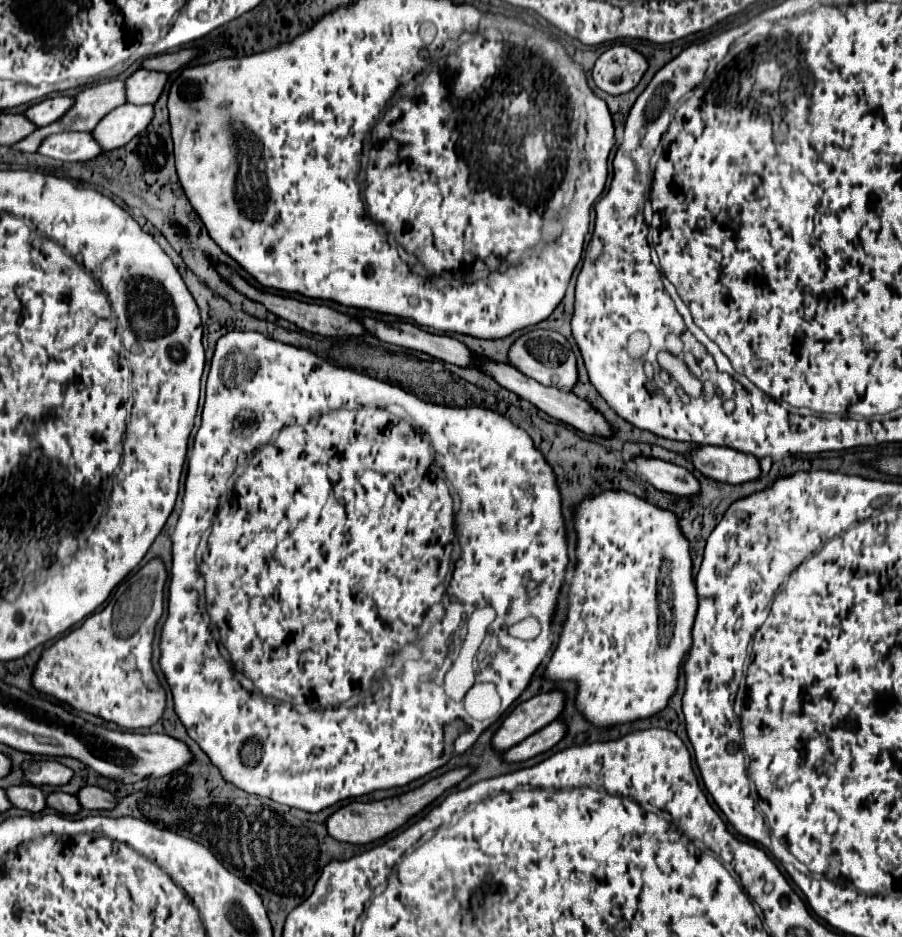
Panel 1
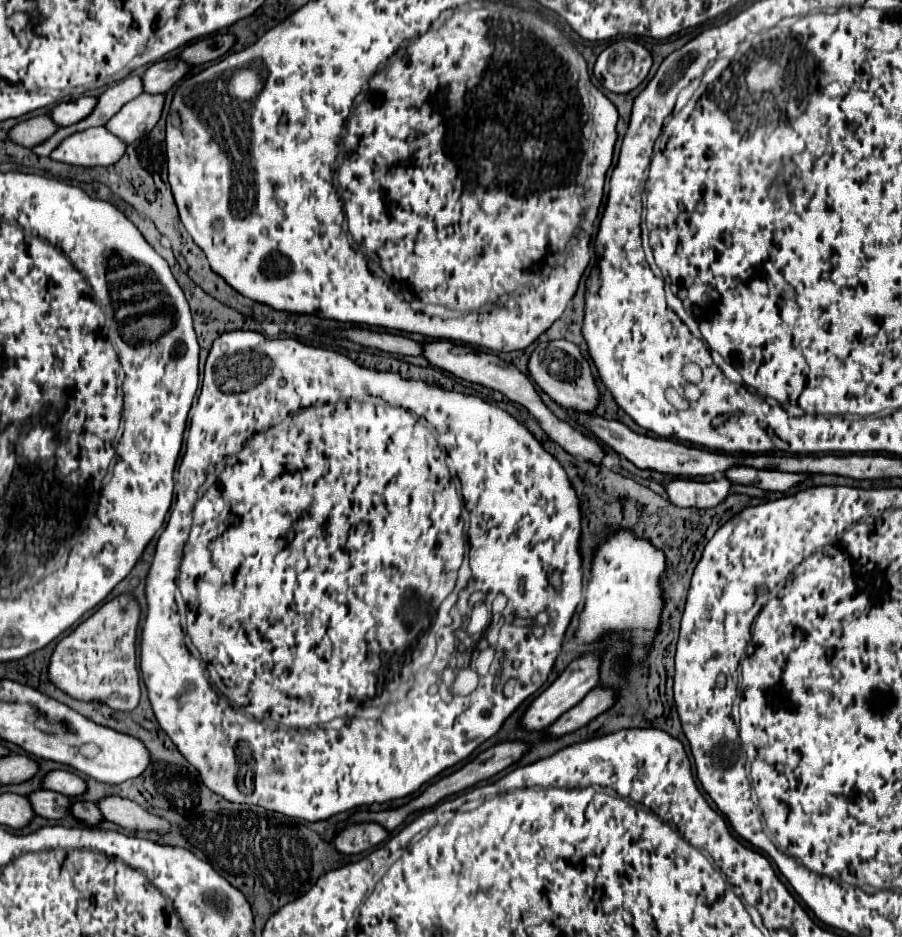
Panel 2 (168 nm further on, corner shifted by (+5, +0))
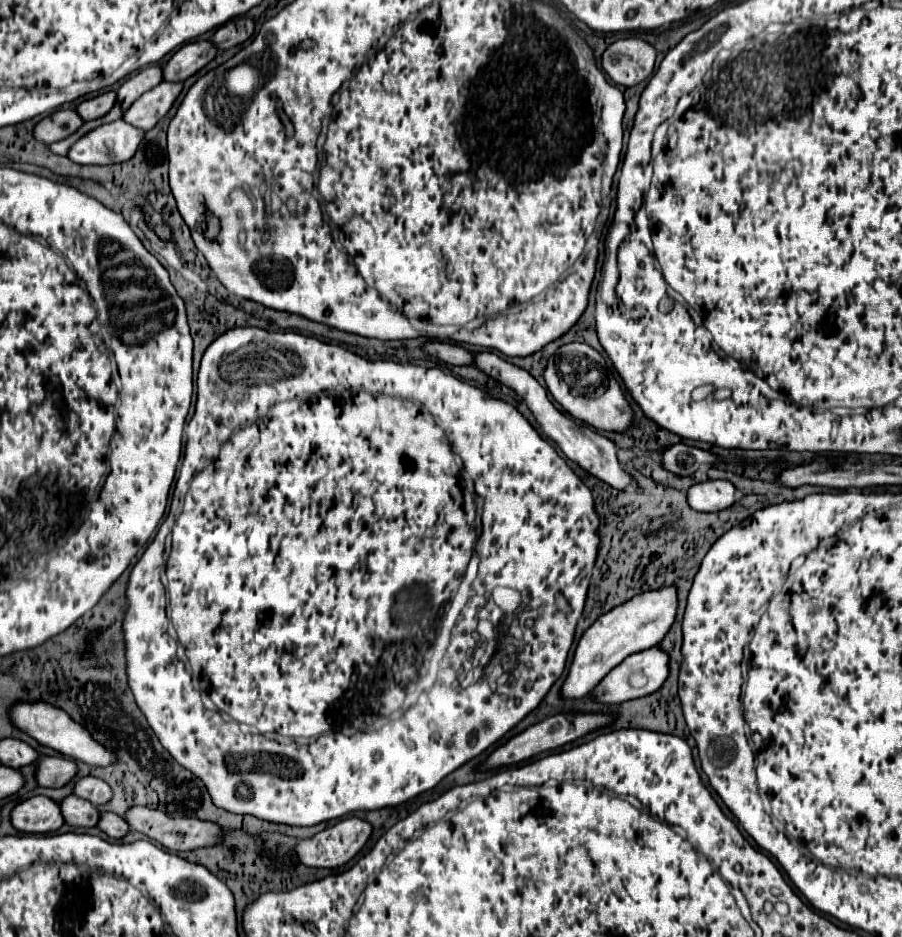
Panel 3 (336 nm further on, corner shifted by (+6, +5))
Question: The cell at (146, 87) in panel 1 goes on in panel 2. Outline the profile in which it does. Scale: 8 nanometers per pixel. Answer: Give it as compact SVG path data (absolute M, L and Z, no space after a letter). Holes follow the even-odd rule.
M178 56L158 60L144 72L142 88L146 94L166 94L186 72L188 64L184 64Z

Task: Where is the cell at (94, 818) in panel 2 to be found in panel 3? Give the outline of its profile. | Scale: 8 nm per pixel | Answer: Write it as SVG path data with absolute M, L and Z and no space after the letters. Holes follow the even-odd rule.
M101 813L99 829L101 829L105 835L113 837L113 839L123 839L123 837L131 831L129 825L125 823L125 819L119 817L119 815L115 815L115 813Z

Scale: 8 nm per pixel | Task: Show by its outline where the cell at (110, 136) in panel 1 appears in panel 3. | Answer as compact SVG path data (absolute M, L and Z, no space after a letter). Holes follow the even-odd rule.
M163 81L157 87L153 87L151 91L147 91L145 95L141 95L141 99L137 99L129 107L129 111L123 115L123 119L143 131L149 131L155 127L155 123L159 119L163 119L167 115L167 111L173 107L173 103L181 91L183 91L183 83Z

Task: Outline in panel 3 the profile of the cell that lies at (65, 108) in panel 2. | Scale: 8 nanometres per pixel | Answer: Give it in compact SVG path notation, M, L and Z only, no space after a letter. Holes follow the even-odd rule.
M107 91L107 93L101 93L97 97L91 97L91 99L85 99L83 103L79 103L77 113L81 115L83 121L99 119L105 113L111 111L111 107L113 107L115 101L117 101L117 93L115 91Z

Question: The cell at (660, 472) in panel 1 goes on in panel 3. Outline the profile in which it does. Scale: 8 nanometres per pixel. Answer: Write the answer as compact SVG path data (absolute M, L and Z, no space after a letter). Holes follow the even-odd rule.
M705 481L693 485L687 499L695 511L723 511L735 503L735 487L729 481Z

